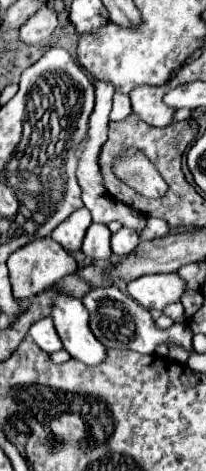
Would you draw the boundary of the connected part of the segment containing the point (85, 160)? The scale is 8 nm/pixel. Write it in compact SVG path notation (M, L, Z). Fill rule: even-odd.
M96 81L96 107L94 107L94 113L90 115L90 135L88 135L88 141L82 149L82 153L78 155L78 169L76 169L76 179L78 179L78 185L82 187L82 199L84 199L84 205L86 209L92 213L92 219L96 223L110 223L110 221L120 221L124 227L130 227L134 229L136 233L142 233L144 227L146 227L146 215L142 215L140 211L112 199L108 193L106 193L106 187L102 185L102 173L100 173L100 165L98 165L98 155L102 151L102 145L106 143L106 135L108 135L108 115L110 115L110 109L112 109L112 95L114 95L114 87L112 85L106 85L102 81Z

